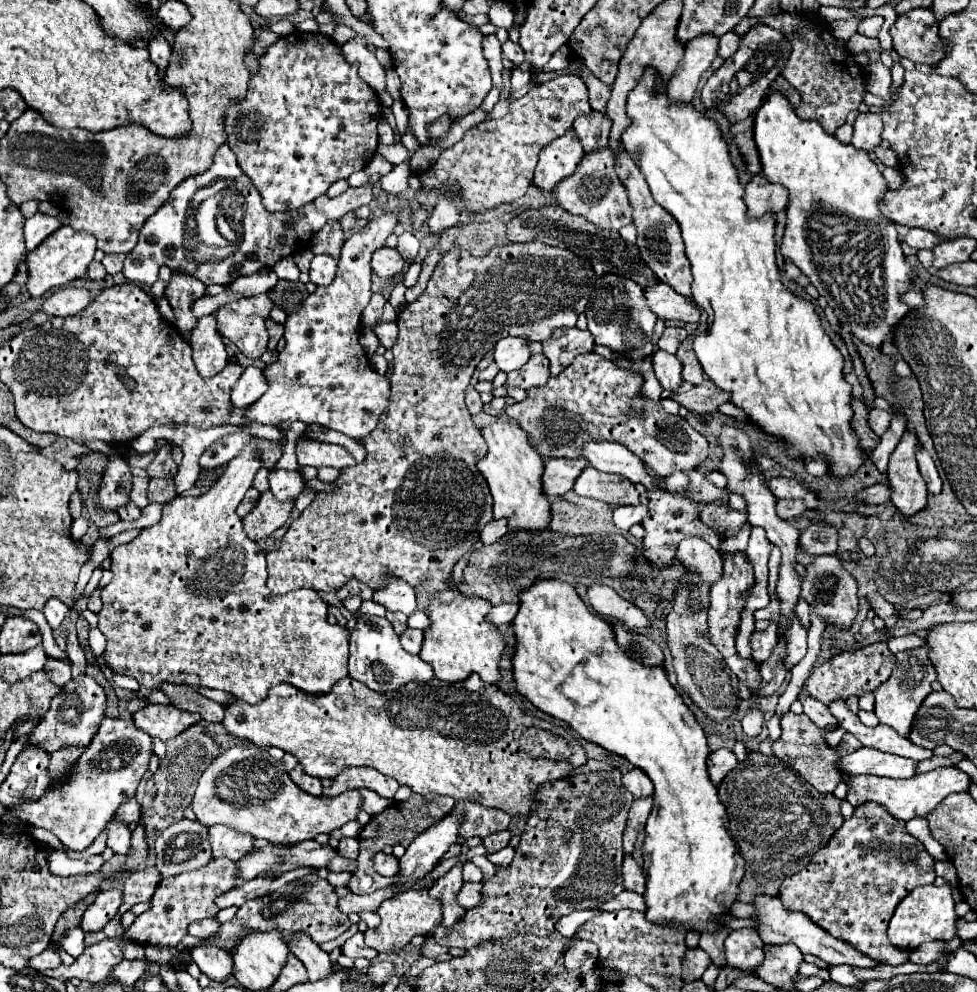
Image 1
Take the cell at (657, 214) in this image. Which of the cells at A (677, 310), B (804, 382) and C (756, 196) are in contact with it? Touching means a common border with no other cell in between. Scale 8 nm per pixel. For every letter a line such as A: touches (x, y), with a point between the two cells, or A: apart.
A: touches (674, 290)
B: touches (665, 211)
C: apart

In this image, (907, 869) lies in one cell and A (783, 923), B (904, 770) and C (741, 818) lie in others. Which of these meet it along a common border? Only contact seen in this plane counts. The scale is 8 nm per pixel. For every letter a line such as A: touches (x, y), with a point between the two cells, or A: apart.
A: touches (827, 931)
B: apart
C: touches (811, 857)

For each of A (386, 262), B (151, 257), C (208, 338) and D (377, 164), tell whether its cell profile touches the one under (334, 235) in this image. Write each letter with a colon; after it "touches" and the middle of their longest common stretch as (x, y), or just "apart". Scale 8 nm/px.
A: apart
B: touches (319, 230)
C: apart
D: apart

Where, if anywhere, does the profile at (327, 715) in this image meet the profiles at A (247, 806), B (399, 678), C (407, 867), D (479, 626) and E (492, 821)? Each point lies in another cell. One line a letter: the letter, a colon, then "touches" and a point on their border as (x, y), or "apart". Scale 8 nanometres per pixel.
A: touches (260, 746)
B: touches (387, 690)
C: touches (465, 799)
D: touches (465, 679)
E: touches (492, 807)

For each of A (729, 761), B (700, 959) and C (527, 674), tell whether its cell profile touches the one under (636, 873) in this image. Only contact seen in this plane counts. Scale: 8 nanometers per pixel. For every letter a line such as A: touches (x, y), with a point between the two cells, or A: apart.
A: apart
B: apart
C: touches (645, 878)

